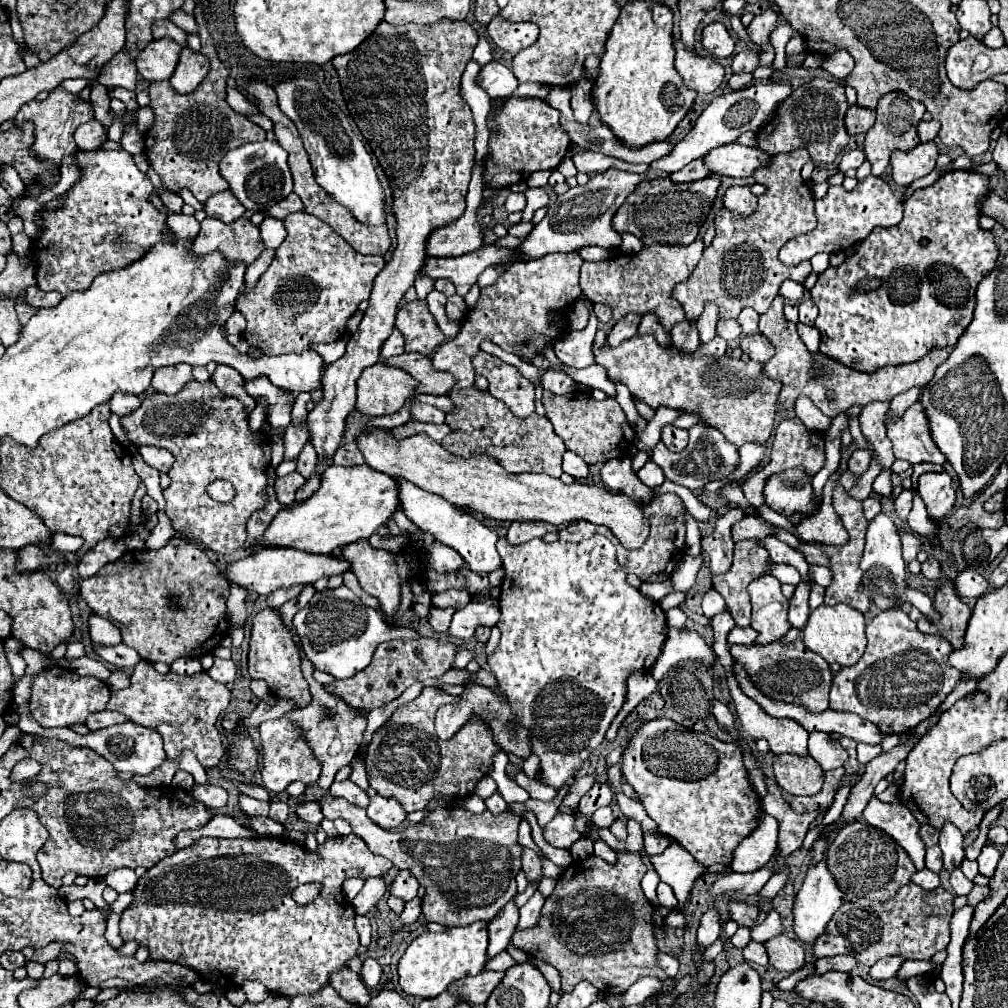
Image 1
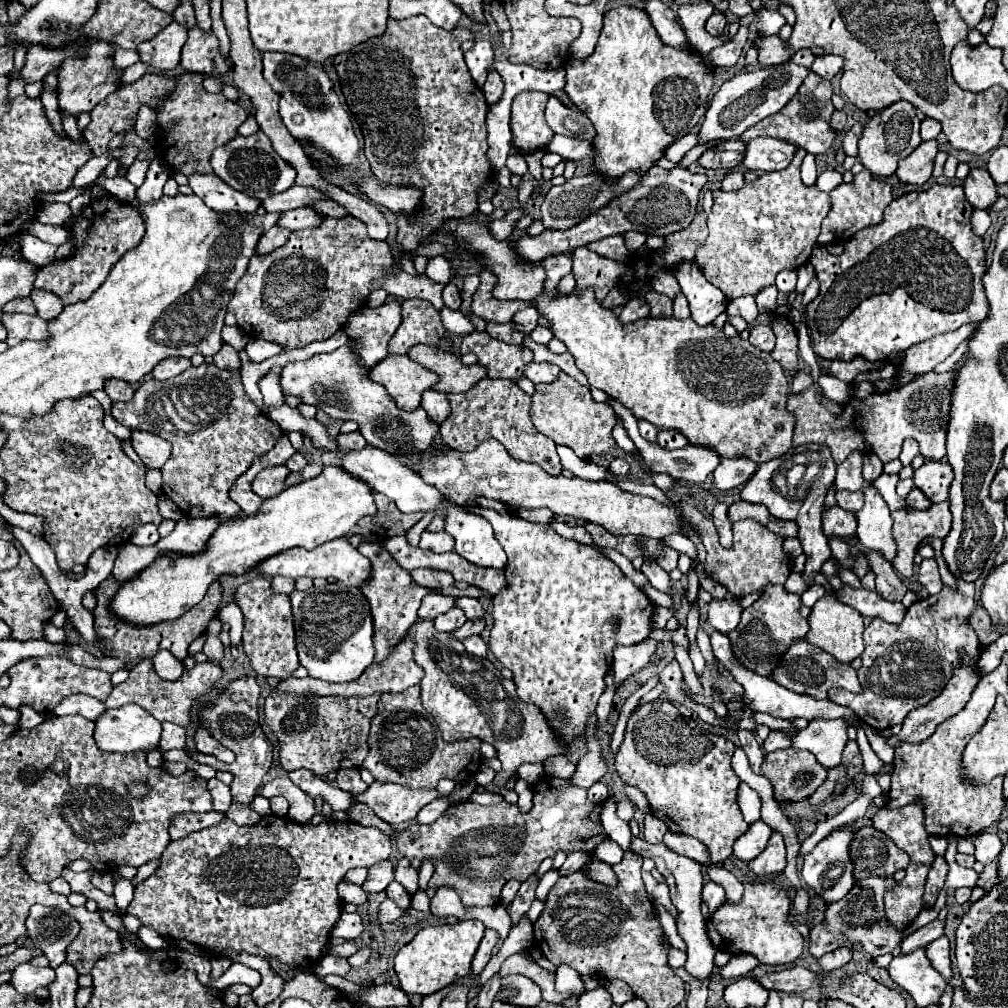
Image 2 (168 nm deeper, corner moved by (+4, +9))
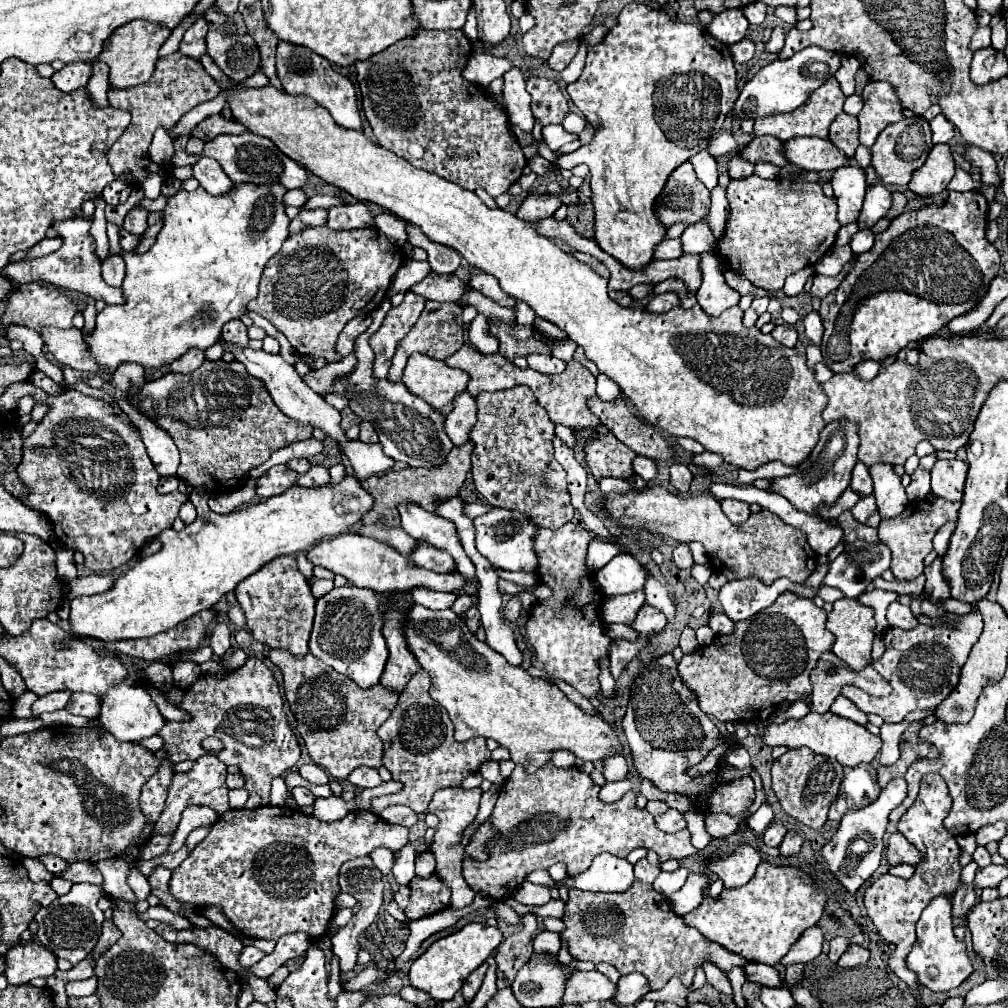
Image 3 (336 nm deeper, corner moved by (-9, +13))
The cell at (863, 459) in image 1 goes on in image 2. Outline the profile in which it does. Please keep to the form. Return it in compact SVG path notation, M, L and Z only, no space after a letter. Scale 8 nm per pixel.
M853 452L851 456L847 456L847 460L837 466L837 476L835 476L837 490L849 490L849 492L861 490L865 482L861 466L863 466L863 452Z

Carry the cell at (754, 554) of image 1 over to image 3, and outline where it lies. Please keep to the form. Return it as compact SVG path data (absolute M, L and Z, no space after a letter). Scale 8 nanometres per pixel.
M648 486L642 492L630 492L626 496L608 494L606 500L608 514L624 528L664 534L684 544L702 542L710 564L728 580L758 576L764 584L772 584L776 578L788 576L792 582L804 582L818 564L818 556L812 552L812 548L808 548L804 532L784 524L768 510L750 514L744 524L732 524L712 494L674 496L662 486Z

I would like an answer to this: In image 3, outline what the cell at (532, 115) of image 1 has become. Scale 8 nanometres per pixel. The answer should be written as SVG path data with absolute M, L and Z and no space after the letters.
M532 76L528 80L528 92L532 96L532 114L542 122L542 126L560 124L564 114L570 112L568 100L554 80Z

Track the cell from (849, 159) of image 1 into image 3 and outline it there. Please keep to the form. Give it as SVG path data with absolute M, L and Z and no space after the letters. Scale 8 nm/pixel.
M870 80L862 90L862 100L864 108L858 114L860 144L870 148L888 124L900 122L904 118L904 108L900 104L896 88L892 88L886 82Z

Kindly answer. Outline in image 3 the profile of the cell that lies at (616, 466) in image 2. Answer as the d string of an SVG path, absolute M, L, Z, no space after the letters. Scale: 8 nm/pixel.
M636 456L634 458L634 472L644 478L646 482L652 482L658 474L658 468L656 468L656 462L652 458L644 458L644 456Z

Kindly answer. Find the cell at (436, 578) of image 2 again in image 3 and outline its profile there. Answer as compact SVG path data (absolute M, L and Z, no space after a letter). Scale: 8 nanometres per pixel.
M416 542L416 548L410 558L414 564L438 574L452 572L454 568L454 560L452 556L448 556L448 552L440 552L438 548L432 548L430 544L424 544L424 542Z

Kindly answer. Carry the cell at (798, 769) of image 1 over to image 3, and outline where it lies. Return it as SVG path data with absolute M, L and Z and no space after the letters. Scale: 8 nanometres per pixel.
M808 748L788 750L772 764L772 790L778 796L782 808L786 814L796 818L808 828L822 828L826 822L828 808L838 796L842 780L842 766L834 760L828 760L824 756L816 756Z

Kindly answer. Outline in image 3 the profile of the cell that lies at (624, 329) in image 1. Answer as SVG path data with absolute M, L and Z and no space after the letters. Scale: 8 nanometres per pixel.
M666 292L666 294L654 296L654 298L648 302L646 310L648 310L648 312L654 312L654 314L664 314L664 312L676 308L676 306L680 306L680 298L676 296L676 292Z

